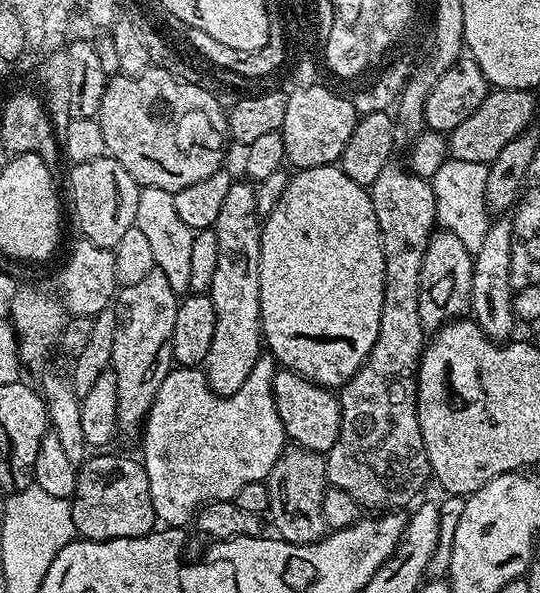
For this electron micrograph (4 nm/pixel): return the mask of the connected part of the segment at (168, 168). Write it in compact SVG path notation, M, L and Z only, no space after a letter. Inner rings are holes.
M149 68L142 73L135 76L127 74L117 74L109 77L104 95L100 101L100 113L98 121L102 128L102 136L104 137L104 149L111 157L118 160L118 164L122 164L122 168L126 168L126 172L130 172L130 176L134 176L134 180L143 188L149 186L150 188L162 188L163 190L171 190L173 192L181 190L182 188L190 188L190 184L196 184L198 180L206 180L206 176L210 176L215 170L221 169L225 165L224 154L220 151L220 145L223 144L224 138L226 142L226 126L223 121L220 122L199 122L198 119L192 118L199 110L204 110L212 102L212 94L208 90L203 90L202 87L196 86L195 81L181 81L175 77L168 78L168 74L164 70L156 70L157 68ZM176 118L192 118L185 126L180 126L176 130Z

